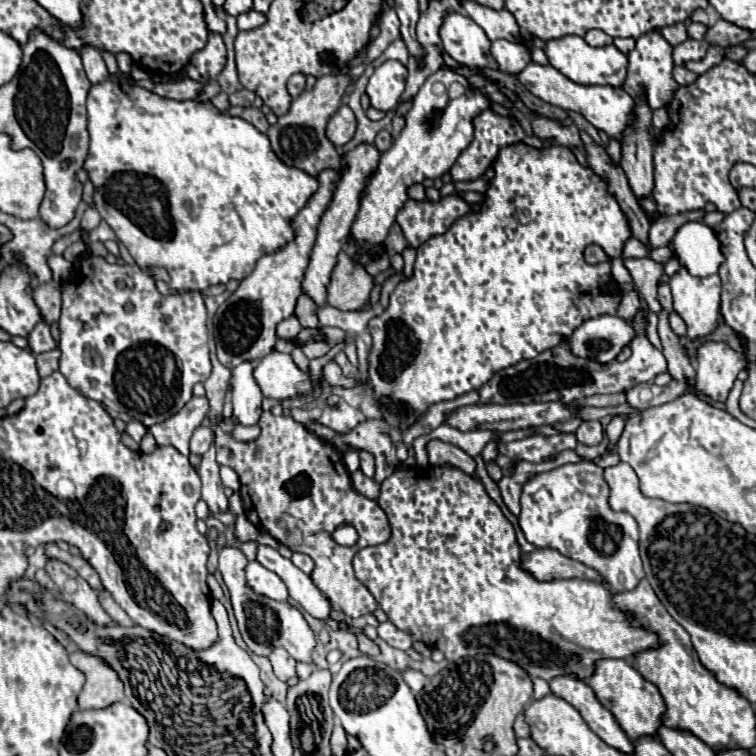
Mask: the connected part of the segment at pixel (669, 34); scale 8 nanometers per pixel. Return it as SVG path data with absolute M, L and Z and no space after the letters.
M674 24L674 26L664 26L660 30L660 34L672 44L672 46L678 46L682 42L688 40L688 34L686 34L686 26L684 24Z

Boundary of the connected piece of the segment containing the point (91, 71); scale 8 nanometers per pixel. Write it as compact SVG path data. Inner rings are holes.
M86 44L82 46L80 50L80 56L82 56L82 64L84 64L84 70L86 70L86 76L88 80L94 84L94 82L104 82L108 78L108 70L106 70L106 64L102 60L102 54L98 48Z

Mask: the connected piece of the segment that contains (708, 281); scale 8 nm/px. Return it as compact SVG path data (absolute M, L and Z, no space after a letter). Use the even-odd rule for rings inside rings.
M680 268L670 278L674 310L686 324L686 338L696 340L708 336L716 328L720 310L720 278L718 274L696 278Z

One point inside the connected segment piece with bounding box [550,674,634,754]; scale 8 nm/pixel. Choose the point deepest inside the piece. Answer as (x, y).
(570, 687)

